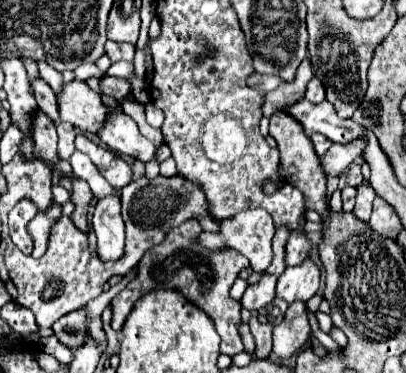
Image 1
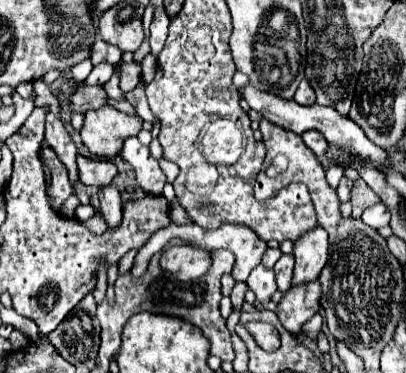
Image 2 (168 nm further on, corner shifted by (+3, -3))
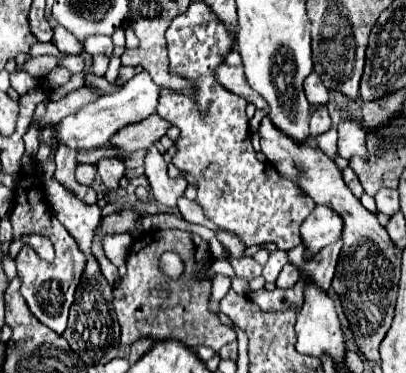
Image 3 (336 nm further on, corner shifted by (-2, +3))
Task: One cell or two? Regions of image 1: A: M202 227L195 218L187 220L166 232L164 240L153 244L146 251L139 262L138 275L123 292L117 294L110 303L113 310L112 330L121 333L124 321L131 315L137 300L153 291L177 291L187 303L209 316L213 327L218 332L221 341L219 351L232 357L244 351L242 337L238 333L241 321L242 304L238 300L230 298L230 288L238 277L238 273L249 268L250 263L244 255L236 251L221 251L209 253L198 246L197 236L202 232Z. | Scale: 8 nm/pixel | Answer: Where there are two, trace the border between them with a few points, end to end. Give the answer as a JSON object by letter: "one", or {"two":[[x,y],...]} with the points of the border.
{"A":"one"}

